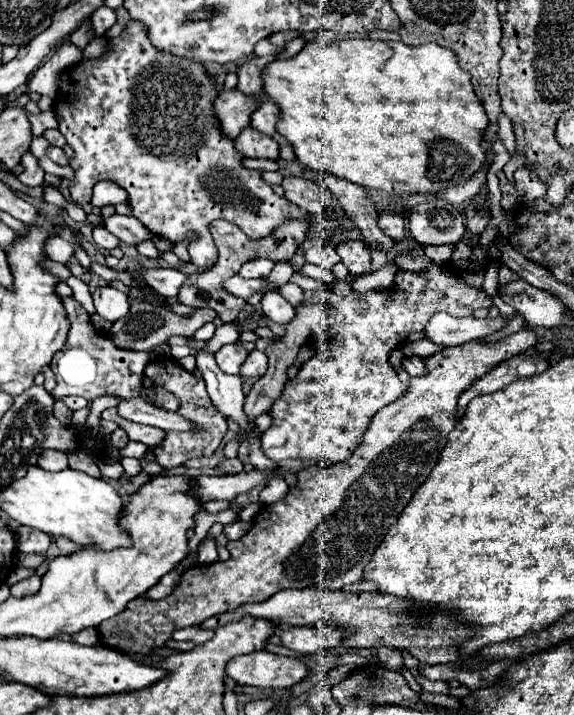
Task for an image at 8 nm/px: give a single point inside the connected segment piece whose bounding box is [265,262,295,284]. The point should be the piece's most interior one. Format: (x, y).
(281, 270)

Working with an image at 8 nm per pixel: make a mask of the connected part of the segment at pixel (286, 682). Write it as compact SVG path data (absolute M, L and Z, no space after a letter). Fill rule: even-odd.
M253 652L235 656L227 662L227 676L237 684L285 690L307 676L309 668L303 660L279 656L273 652Z

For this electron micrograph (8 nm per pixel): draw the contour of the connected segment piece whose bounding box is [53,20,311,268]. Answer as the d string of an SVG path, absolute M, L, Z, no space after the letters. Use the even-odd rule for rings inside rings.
M129 20L121 36L109 40L109 48L103 56L81 60L59 76L53 108L59 120L59 132L75 152L69 160L69 166L75 170L71 182L73 202L79 206L89 204L93 186L99 180L119 184L127 192L131 216L135 216L151 234L171 242L183 242L185 234L191 230L199 234L199 240L187 244L187 250L191 262L201 268L211 268L217 260L217 248L209 232L209 224L217 218L233 222L255 240L269 236L289 218L311 218L301 212L299 206L279 198L265 180L261 182L261 170L249 170L243 166L243 156L235 152L233 140L221 132L219 120L213 114L215 96L217 82L205 72L203 64L159 52L151 40L147 40L147 28Z

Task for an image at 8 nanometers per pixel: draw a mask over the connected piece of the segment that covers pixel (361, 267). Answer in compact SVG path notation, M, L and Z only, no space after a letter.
M345 240L337 246L341 262L347 266L351 276L361 276L371 268L371 254L363 240Z

